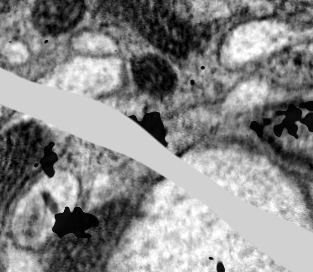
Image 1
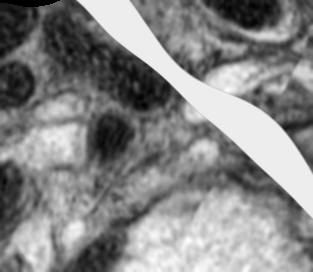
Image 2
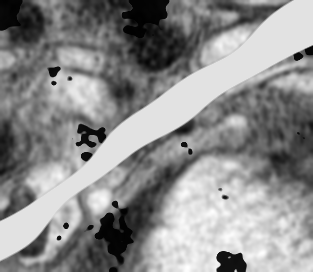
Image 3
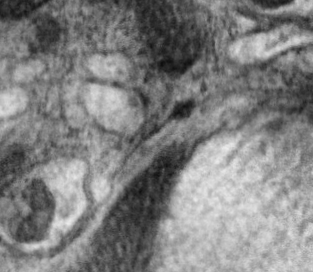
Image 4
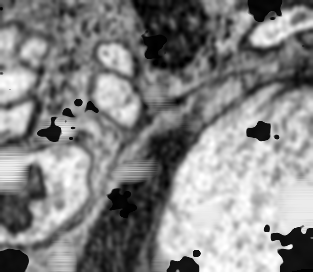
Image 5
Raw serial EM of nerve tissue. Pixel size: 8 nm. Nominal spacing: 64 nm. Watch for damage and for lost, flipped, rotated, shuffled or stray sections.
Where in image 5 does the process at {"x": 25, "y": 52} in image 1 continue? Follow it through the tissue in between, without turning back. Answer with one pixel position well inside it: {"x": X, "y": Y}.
{"x": 32, "y": 51}

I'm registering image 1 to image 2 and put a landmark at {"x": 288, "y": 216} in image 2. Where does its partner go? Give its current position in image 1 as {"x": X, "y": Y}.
{"x": 312, "y": 188}

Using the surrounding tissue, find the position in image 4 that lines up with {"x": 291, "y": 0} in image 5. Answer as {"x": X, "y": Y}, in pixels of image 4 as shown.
{"x": 287, "y": 14}

